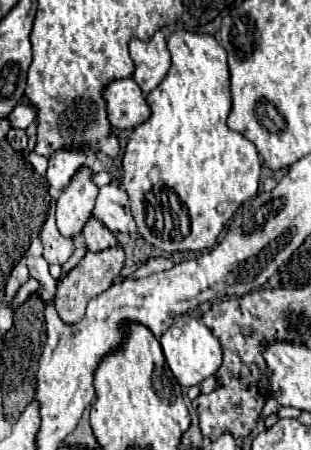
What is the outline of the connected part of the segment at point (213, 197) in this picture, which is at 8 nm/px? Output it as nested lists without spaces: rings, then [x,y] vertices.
[[[174,29],[168,37],[168,51],[172,55],[172,67],[164,81],[146,97],[152,115],[148,121],[134,127],[128,139],[122,159],[122,187],[130,197],[138,233],[148,243],[164,251],[198,251],[212,247],[224,223],[244,201],[256,195],[260,183],[260,157],[252,141],[226,125],[232,97],[228,53],[222,43],[208,33]]]

